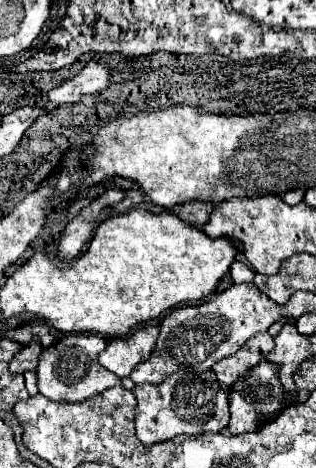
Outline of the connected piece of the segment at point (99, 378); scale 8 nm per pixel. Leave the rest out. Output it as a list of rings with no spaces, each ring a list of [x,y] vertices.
[[[64,335],[52,347],[46,347],[40,353],[36,367],[40,393],[52,401],[84,401],[114,385],[120,385],[120,379],[98,363],[98,353],[104,347],[106,339],[100,335]]]

